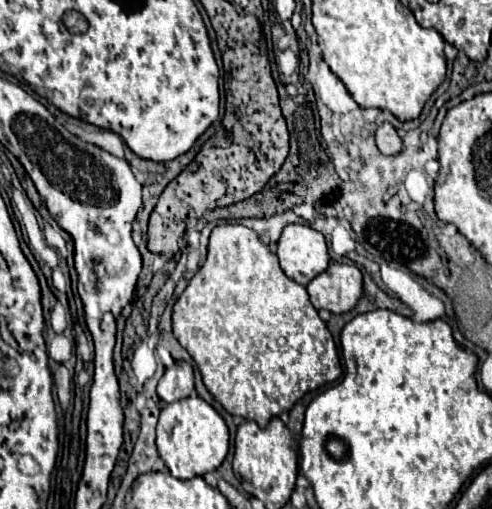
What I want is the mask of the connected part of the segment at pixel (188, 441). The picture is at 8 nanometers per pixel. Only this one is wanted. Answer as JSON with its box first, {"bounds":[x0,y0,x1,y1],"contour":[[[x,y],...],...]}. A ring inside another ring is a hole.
{"bounds":[157,394,229,480],"contour":[[[197,394],[171,402],[161,410],[157,424],[157,450],[171,474],[179,480],[215,472],[229,452],[229,430],[219,412]]]}

